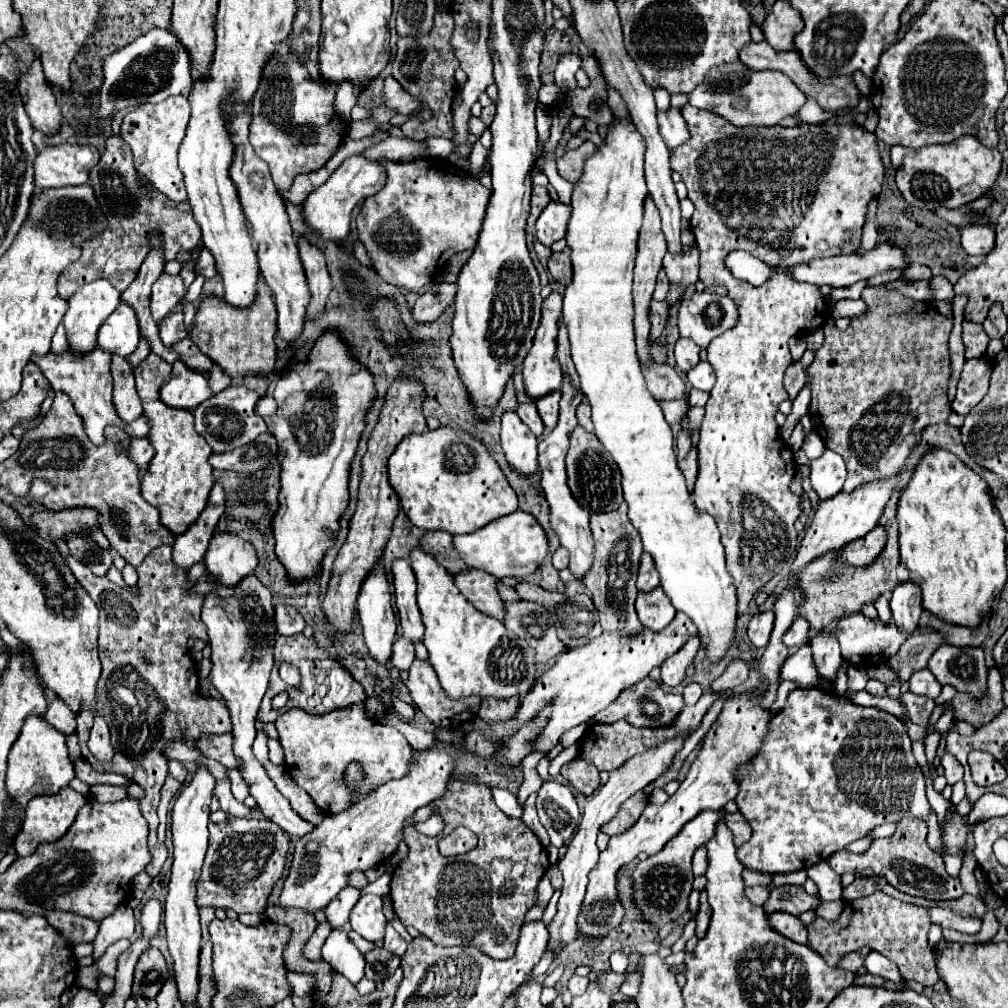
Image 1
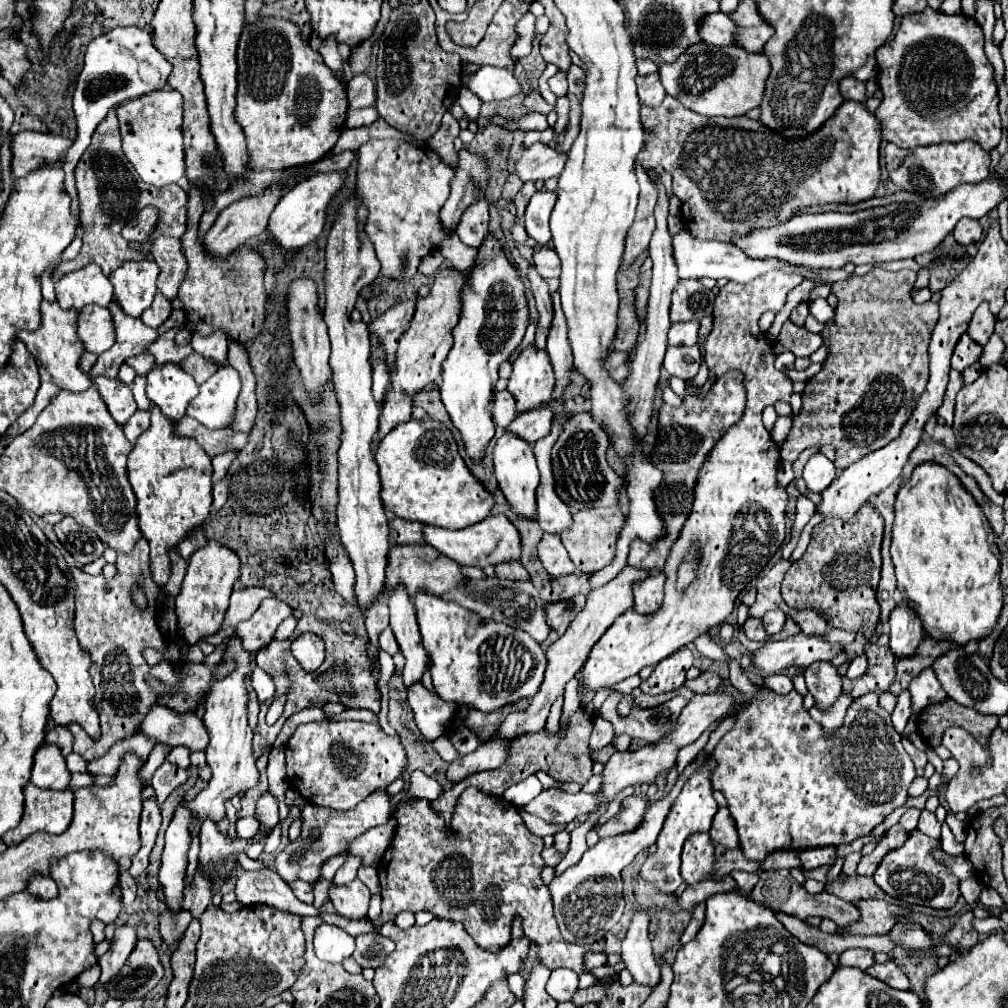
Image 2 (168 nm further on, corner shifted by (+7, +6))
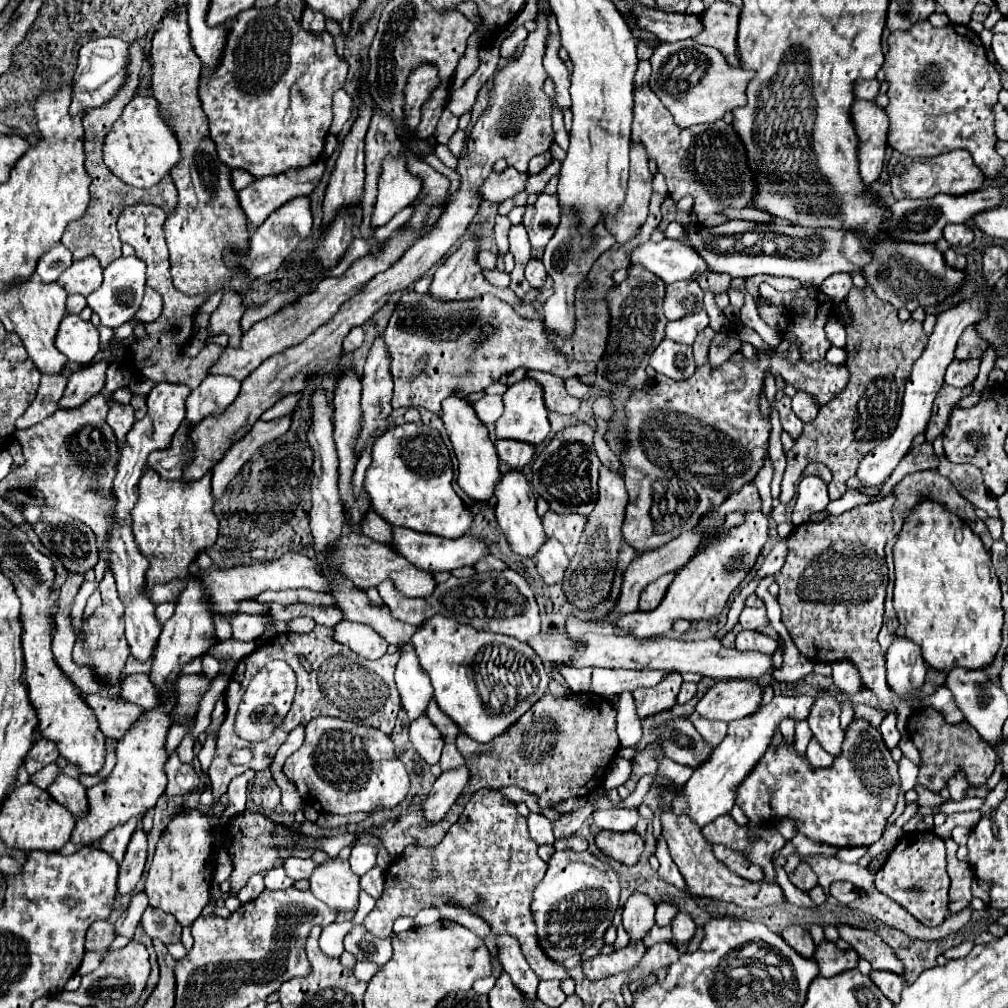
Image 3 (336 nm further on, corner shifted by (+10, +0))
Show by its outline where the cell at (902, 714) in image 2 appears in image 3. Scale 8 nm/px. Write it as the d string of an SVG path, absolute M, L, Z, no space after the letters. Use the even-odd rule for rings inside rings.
M887 715L887 717L883 719L879 731L881 731L883 741L885 741L885 747L887 747L889 751L891 751L893 747L897 747L901 735L899 735L899 731L897 731L897 727L895 727L895 715Z

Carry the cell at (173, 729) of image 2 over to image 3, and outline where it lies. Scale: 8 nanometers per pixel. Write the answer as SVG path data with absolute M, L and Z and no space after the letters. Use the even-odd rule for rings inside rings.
M105 691L87 695L81 693L85 703L93 709L95 717L99 719L101 731L107 739L121 739L125 735L127 727L131 727L137 721L137 715L141 715L141 707L133 707L133 703L121 703L119 699L111 699Z

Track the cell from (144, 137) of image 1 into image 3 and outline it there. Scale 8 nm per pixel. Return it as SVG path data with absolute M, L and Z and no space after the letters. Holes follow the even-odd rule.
M135 95L125 105L121 117L113 123L113 127L105 135L103 159L113 175L117 175L127 185L139 189L149 189L157 185L179 161L177 137L173 135L173 129L169 129L167 121L161 117L157 101L151 95L147 97Z

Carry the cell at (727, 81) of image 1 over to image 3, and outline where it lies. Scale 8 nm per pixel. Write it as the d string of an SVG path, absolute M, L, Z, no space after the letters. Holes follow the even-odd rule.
M693 39L659 43L649 61L653 67L649 87L671 111L675 125L679 127L713 123L723 119L725 111L733 111L735 107L745 105L745 87L753 73L741 67L729 67L725 57L713 47L693 43Z

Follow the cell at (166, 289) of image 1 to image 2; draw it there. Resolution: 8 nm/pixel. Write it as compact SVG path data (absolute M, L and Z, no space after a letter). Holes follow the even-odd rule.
M144 259L130 261L110 275L114 299L120 301L120 307L128 315L140 317L152 305L158 291L158 273L158 265L152 259Z

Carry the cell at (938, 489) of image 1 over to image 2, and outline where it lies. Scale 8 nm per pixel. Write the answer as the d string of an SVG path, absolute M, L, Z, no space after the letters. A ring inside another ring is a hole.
M920 463L906 485L900 487L894 505L894 529L890 555L896 567L898 589L906 593L910 605L896 605L890 613L890 649L894 655L908 657L914 655L918 643L924 637L924 629L934 639L954 641L966 645L972 639L986 637L1000 615L1002 609L1002 589L1000 589L1000 551L996 547L996 535L980 509L972 493L960 483L960 479L950 473L944 465Z

